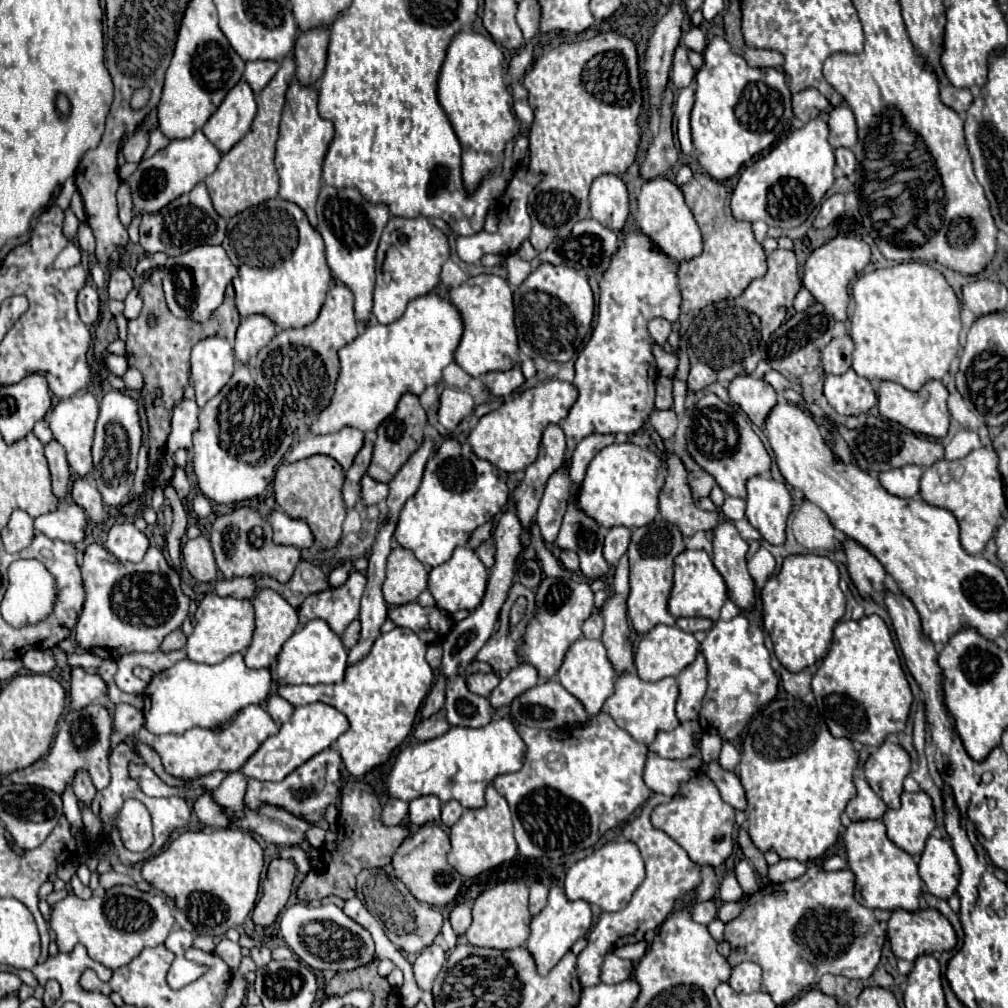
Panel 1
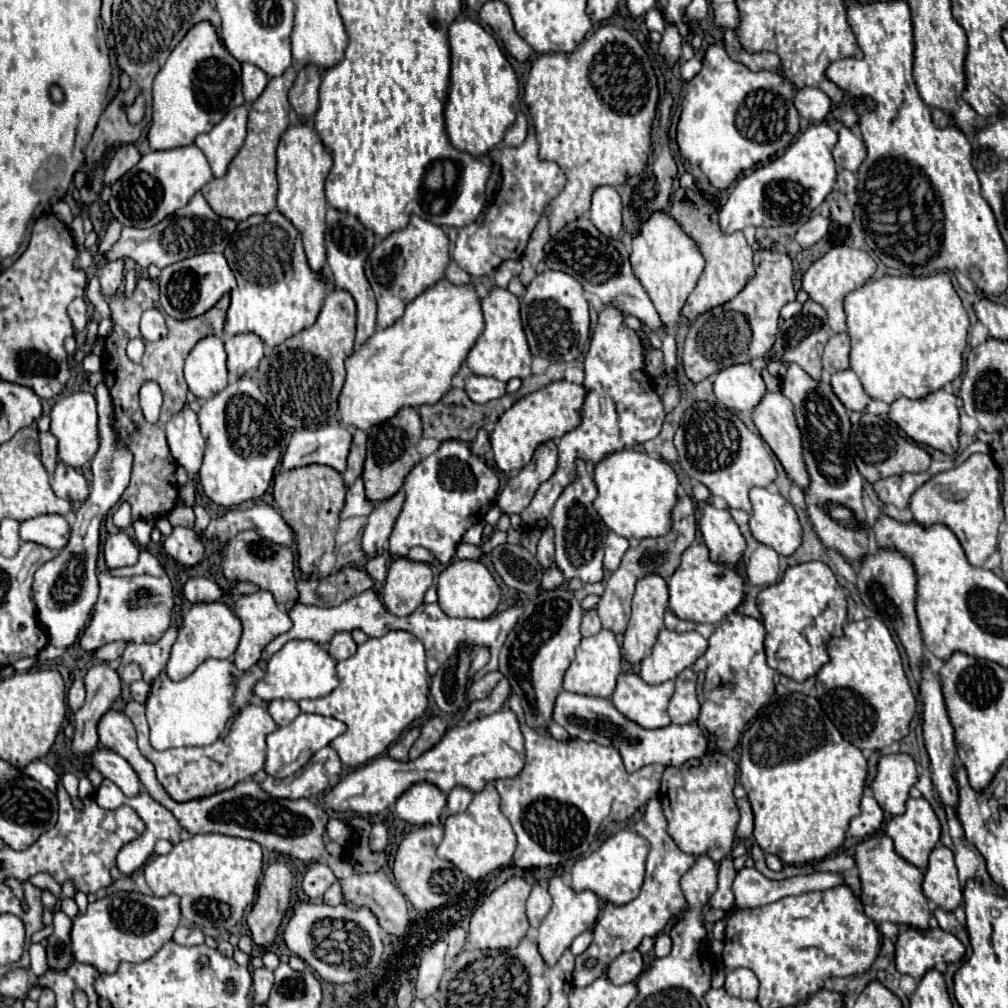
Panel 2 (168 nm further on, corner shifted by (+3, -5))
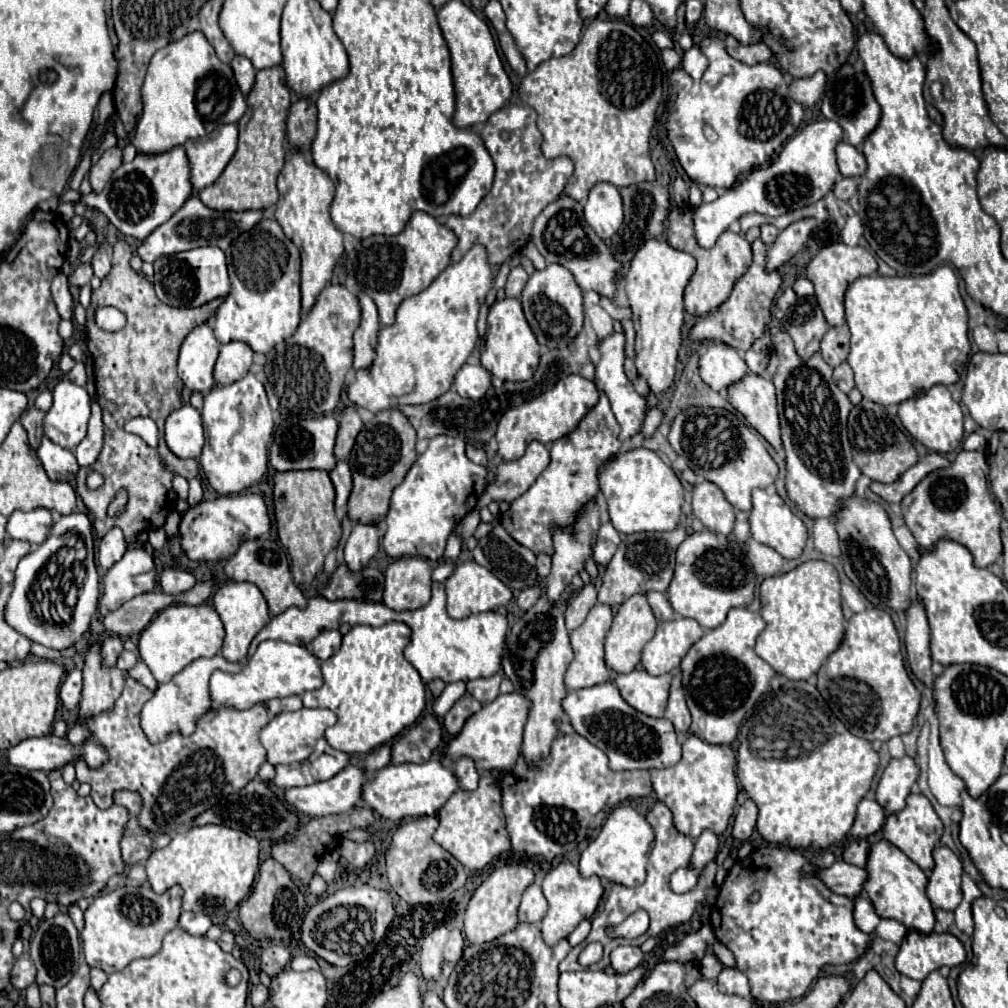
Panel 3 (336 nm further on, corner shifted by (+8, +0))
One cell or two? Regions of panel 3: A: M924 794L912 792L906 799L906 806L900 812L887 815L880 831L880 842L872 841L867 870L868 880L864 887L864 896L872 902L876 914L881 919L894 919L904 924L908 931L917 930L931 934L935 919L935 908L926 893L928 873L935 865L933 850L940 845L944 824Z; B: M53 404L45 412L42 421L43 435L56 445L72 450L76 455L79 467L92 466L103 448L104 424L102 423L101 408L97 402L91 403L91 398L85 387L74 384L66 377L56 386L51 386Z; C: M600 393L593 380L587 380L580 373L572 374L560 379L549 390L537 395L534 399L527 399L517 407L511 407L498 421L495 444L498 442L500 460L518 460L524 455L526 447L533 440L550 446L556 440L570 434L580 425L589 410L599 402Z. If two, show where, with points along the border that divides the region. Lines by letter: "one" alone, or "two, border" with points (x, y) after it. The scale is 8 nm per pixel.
A: two, border (880, 838), (885, 838), (895, 845), (923, 870), (928, 872)
B: two, border (91, 403), (90, 417), (85, 435), (73, 448), (73, 451)
C: one

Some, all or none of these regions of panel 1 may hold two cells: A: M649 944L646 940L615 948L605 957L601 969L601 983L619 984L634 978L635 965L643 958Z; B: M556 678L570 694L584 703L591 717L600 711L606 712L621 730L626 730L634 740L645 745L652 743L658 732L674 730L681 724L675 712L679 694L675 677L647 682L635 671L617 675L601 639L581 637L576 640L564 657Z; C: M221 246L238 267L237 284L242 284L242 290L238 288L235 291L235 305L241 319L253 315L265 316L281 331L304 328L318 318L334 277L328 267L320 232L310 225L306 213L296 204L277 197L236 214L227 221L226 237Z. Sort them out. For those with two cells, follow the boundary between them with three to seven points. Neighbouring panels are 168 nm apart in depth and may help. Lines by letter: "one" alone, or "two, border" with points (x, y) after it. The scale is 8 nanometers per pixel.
A: two, border (612, 953), (630, 959), (635, 964)
B: two, border (617, 675), (614, 678), (614, 690), (603, 703), (602, 710)
C: one

